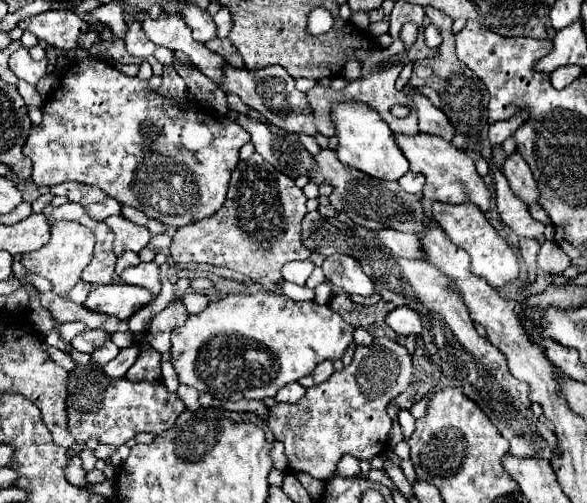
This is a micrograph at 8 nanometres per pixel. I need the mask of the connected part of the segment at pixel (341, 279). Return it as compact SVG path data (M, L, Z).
M329 255L323 263L323 273L337 289L349 295L371 295L375 289L357 259L349 255Z

